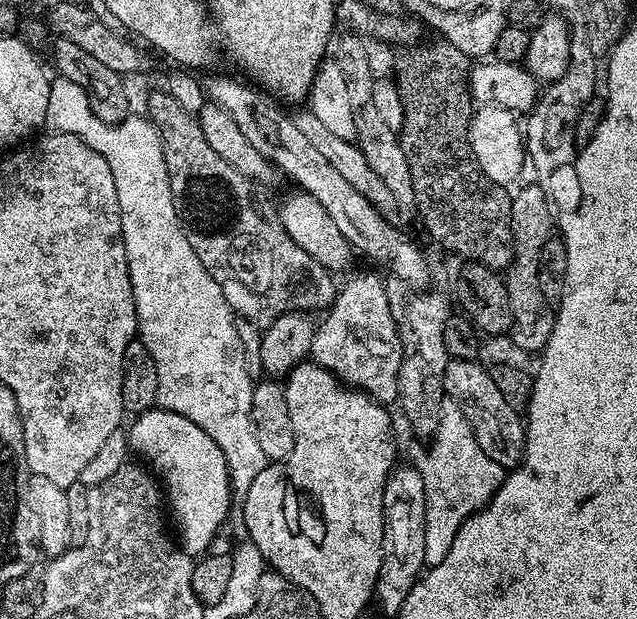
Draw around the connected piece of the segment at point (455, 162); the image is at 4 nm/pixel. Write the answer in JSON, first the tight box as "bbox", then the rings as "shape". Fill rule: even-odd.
{"bbox":[396,43,514,270],"shape":[[[437,43],[427,48],[414,48],[396,60],[396,66],[408,78],[410,86],[410,117],[406,123],[406,135],[401,142],[404,158],[408,158],[408,170],[412,170],[413,203],[418,204],[423,226],[440,247],[462,256],[463,261],[475,260],[495,270],[509,269],[514,262],[514,239],[510,225],[512,196],[503,185],[493,184],[478,169],[470,149],[472,97],[468,81],[472,60],[456,50],[456,46]]]}

